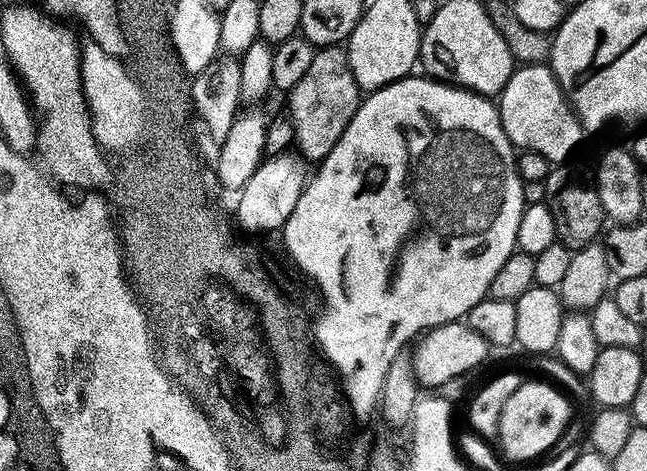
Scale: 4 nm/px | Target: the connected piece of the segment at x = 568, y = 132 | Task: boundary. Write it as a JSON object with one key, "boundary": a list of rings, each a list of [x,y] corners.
{"boundary":[[[545,63],[517,67],[498,97],[497,108],[513,147],[542,154],[552,164],[565,163],[584,134],[579,116],[573,111],[551,67]]]}

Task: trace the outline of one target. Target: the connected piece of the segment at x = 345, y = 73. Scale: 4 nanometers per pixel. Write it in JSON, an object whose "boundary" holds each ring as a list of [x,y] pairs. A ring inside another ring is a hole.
{"boundary":[[[343,47],[316,48],[314,62],[302,77],[302,82],[287,93],[288,107],[286,112],[291,117],[295,147],[305,161],[319,162],[325,160],[330,150],[342,138],[346,126],[360,109],[362,89],[354,78],[354,70],[350,68],[350,58]]]}

